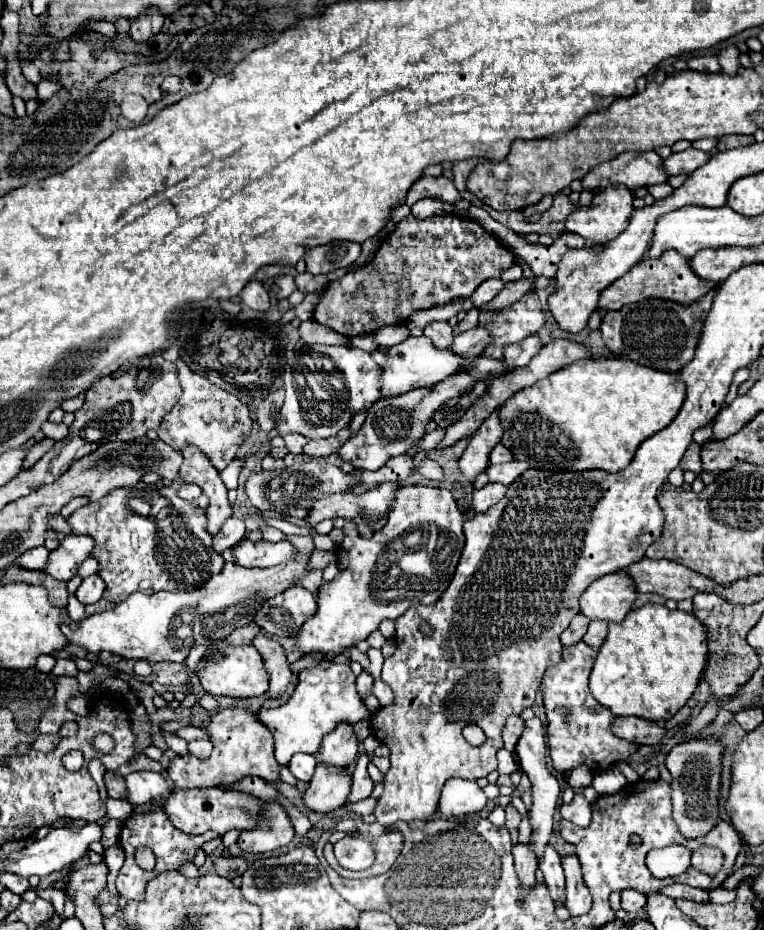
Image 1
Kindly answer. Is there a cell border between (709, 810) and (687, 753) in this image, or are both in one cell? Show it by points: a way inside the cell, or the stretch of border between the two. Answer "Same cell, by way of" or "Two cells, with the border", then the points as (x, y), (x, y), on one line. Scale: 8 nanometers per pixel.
Same cell, by way of (699, 781)

